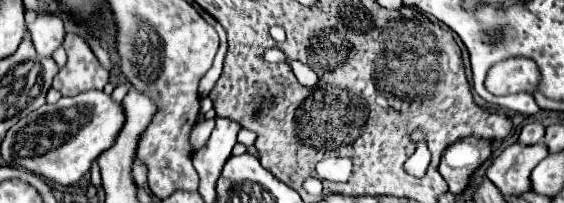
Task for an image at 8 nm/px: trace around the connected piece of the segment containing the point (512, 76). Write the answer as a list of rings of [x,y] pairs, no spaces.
[[[511,57],[493,65],[487,73],[485,87],[493,95],[509,95],[519,91],[531,91],[537,87],[539,69],[531,59]]]

